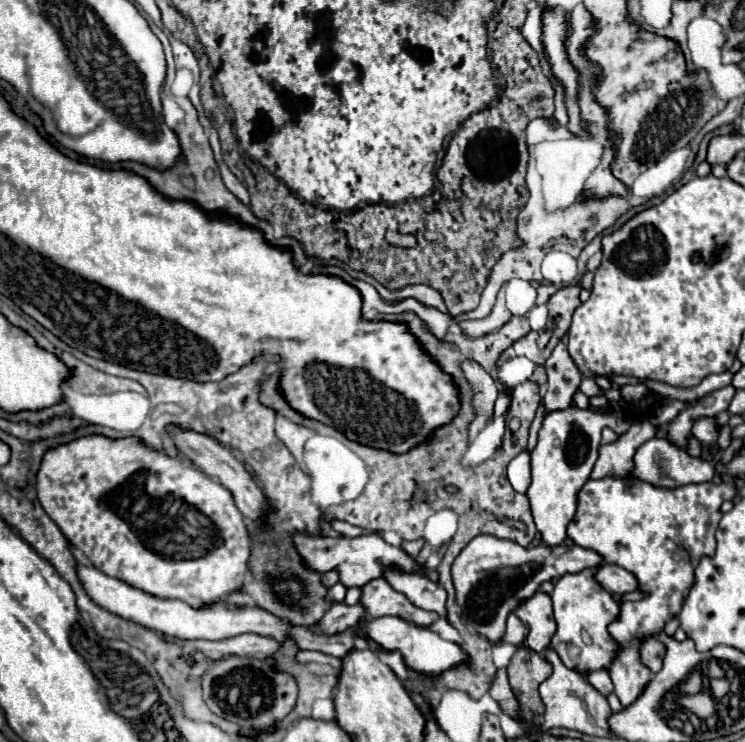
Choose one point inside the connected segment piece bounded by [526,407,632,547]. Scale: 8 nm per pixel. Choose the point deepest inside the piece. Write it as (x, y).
(568, 442)

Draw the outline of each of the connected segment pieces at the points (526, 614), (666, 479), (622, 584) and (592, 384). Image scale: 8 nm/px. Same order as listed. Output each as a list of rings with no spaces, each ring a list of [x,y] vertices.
[[[536,591],[530,599],[524,599],[514,609],[514,615],[528,625],[530,633],[526,637],[526,645],[534,651],[544,651],[550,645],[552,631],[556,631],[556,623],[552,623],[552,601],[546,593]]]
[[[650,439],[646,443],[642,443],[634,455],[634,471],[632,475],[636,479],[642,479],[646,483],[652,483],[656,487],[666,487],[666,489],[676,489],[676,487],[684,487],[684,485],[690,485],[690,483],[706,483],[714,477],[714,465],[716,465],[716,459],[714,461],[702,461],[698,457],[692,457],[688,455],[686,451],[680,451],[678,447],[672,447],[672,443],[668,443],[666,439]]]
[[[604,563],[604,567],[598,569],[596,579],[600,579],[600,585],[610,593],[622,595],[622,593],[632,593],[640,589],[638,579],[630,571],[624,571],[622,567],[616,567],[612,563]]]
[[[582,379],[582,383],[580,383],[580,391],[582,391],[584,395],[588,395],[588,397],[604,395],[604,391],[596,385],[596,381],[594,381],[594,379]]]

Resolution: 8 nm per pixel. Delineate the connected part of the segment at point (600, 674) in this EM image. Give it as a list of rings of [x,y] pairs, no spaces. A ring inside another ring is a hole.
[[[600,669],[600,671],[592,671],[586,675],[586,681],[596,689],[600,691],[604,697],[608,697],[612,691],[614,691],[614,685],[612,685],[612,679],[608,675],[608,671]]]

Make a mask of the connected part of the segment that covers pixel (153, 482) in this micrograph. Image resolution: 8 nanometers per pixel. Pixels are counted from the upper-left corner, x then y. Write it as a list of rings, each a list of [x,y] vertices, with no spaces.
[[[94,435],[94,437],[80,437],[74,439],[68,445],[60,445],[58,449],[52,449],[44,455],[42,467],[38,471],[38,499],[44,507],[44,511],[50,515],[50,519],[60,527],[60,531],[64,533],[64,537],[76,547],[80,549],[96,569],[100,569],[102,573],[116,577],[132,587],[138,587],[150,595],[156,597],[166,597],[166,599],[182,599],[194,607],[210,603],[214,599],[222,599],[234,591],[240,589],[240,585],[244,583],[246,577],[246,563],[250,557],[250,539],[248,539],[248,531],[244,525],[244,517],[240,515],[238,507],[234,505],[232,493],[228,489],[224,489],[220,483],[216,483],[214,479],[210,479],[208,475],[204,475],[202,471],[194,469],[188,461],[182,461],[178,457],[170,457],[162,451],[154,451],[146,445],[142,445],[138,439],[130,437],[130,439],[120,439],[120,441],[110,441],[106,437]]]

